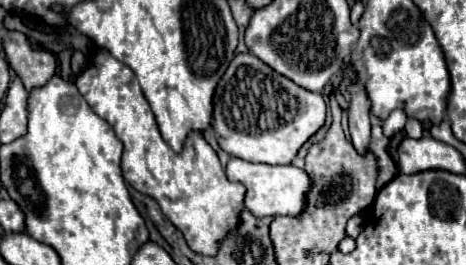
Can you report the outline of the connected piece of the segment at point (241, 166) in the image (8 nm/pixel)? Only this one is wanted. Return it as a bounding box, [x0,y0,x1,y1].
[227,157,311,217]

